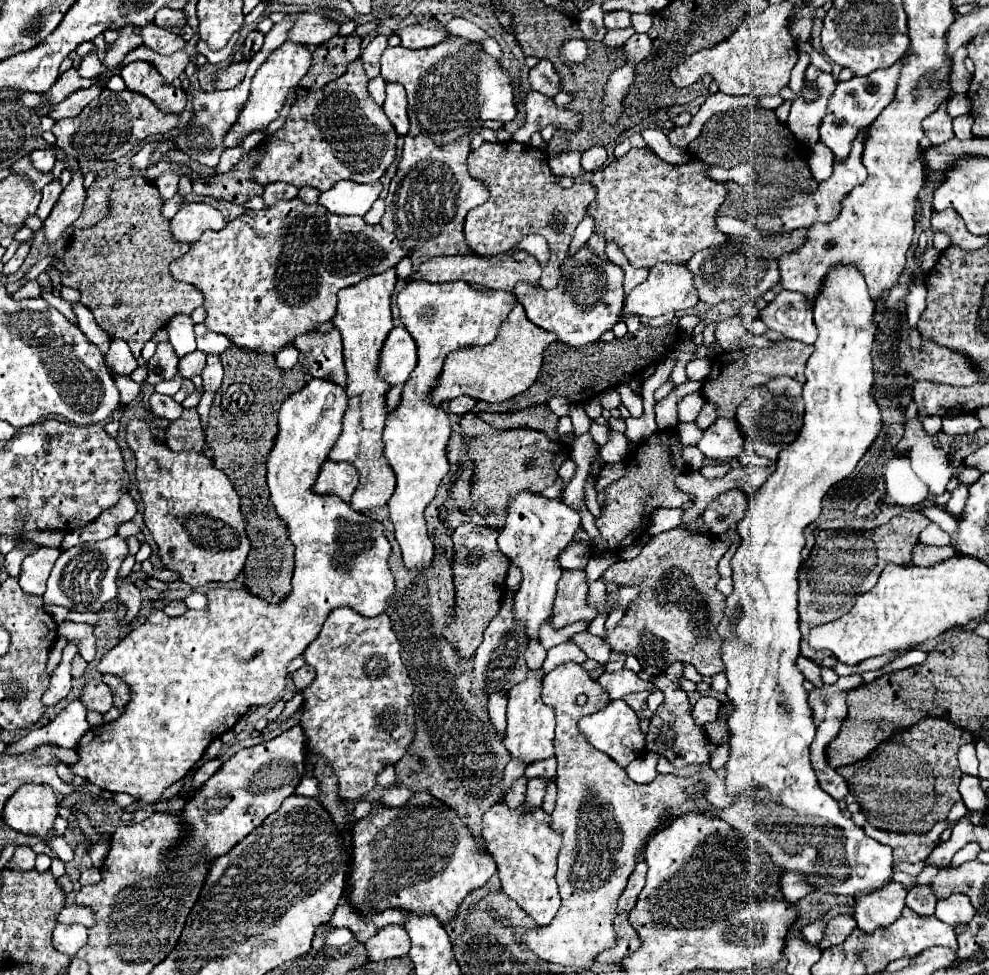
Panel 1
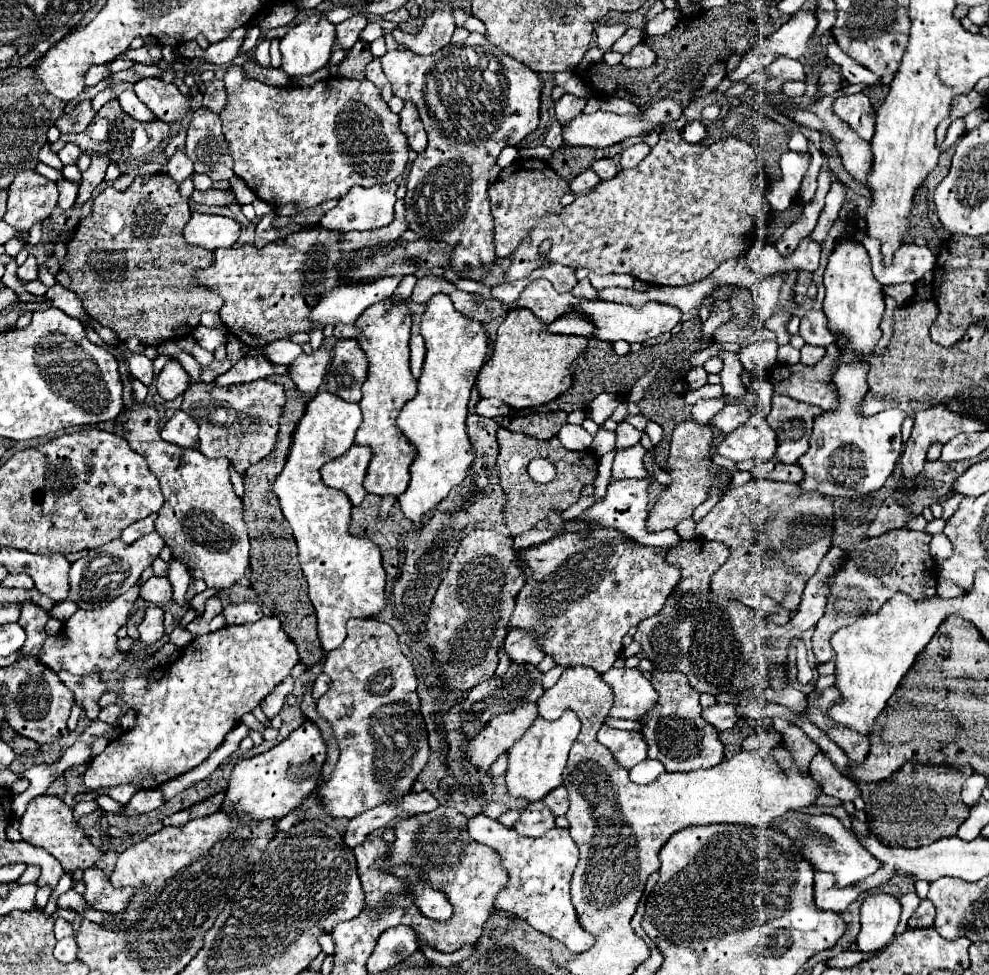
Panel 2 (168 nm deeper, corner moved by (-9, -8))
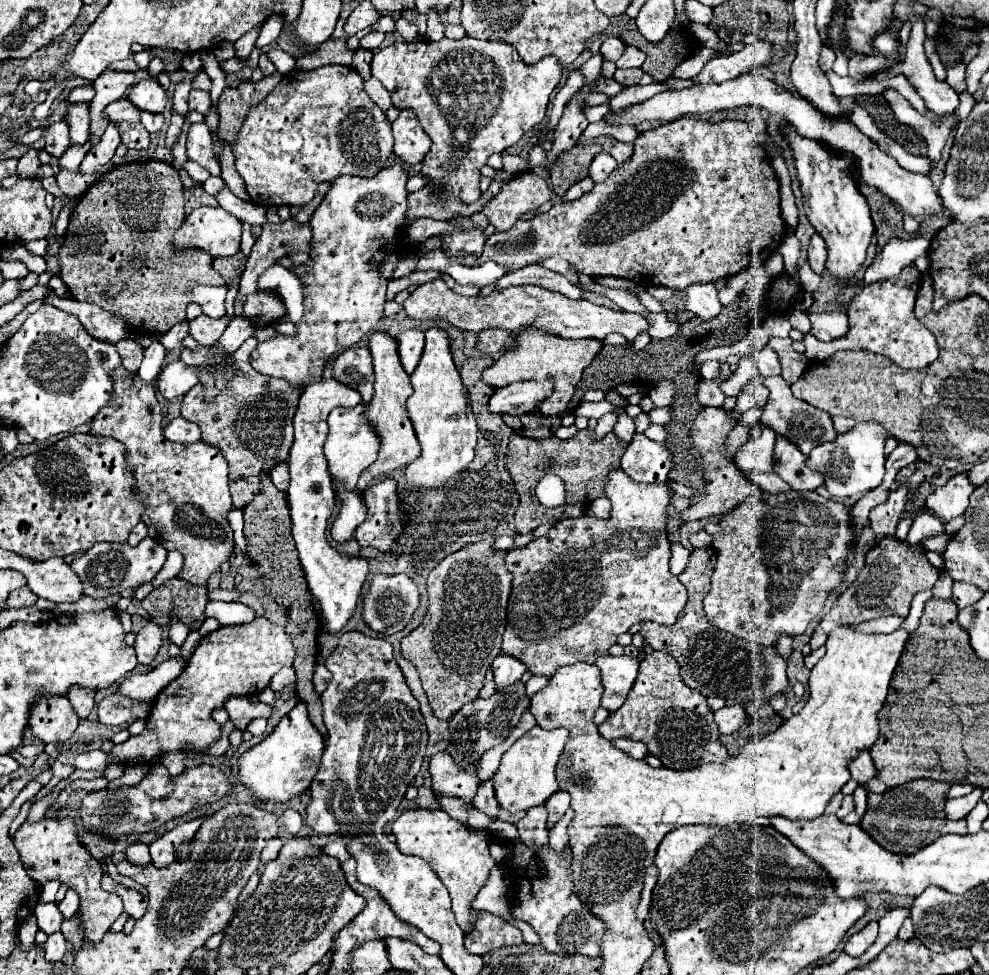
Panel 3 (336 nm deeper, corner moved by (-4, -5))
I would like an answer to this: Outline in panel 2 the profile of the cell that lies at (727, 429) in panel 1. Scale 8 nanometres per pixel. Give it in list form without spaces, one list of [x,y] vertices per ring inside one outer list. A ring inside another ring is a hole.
[[[757,410],[743,426],[735,428],[729,432],[717,446],[717,454],[723,458],[729,458],[733,462],[743,462],[743,460],[757,460],[765,462],[771,460],[777,448],[773,430],[769,428],[767,420],[767,410]]]

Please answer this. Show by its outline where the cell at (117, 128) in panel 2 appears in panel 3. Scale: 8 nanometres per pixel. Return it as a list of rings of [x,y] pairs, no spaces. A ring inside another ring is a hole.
[[[120,99],[116,105],[108,105],[108,119],[120,121],[122,143],[128,149],[148,149],[150,133],[140,123],[140,111],[128,99]]]

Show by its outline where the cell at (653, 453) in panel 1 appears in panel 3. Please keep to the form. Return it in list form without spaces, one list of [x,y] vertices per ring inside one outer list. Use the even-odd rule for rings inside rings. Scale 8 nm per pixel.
[[[706,407],[696,421],[690,427],[690,435],[694,441],[694,447],[700,451],[700,463],[704,465],[704,475],[706,475],[706,497],[698,497],[684,513],[682,513],[682,521],[696,521],[696,519],[708,519],[708,517],[718,517],[724,513],[730,513],[730,509],[738,507],[746,497],[750,495],[760,495],[762,489],[756,487],[756,483],[752,479],[748,479],[734,463],[732,457],[724,455],[724,441],[726,435],[734,429],[736,419],[730,417],[724,409],[720,407]]]

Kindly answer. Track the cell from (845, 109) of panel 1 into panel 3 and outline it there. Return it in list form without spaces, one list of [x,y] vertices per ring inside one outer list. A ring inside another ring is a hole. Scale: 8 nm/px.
[[[814,233],[814,237],[810,239],[810,247],[808,247],[808,263],[810,263],[810,267],[812,267],[812,271],[816,275],[824,275],[826,273],[826,267],[824,267],[826,255],[828,253],[826,253],[824,241],[818,237],[818,233]]]

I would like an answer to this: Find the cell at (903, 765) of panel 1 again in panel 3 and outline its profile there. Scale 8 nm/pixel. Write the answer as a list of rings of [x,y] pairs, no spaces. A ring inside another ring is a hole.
[[[916,779],[900,787],[900,791],[894,789],[890,793],[868,793],[868,811],[862,817],[860,825],[866,833],[884,849],[898,855],[908,855],[910,851],[922,849],[936,841],[942,835],[958,833],[966,835],[966,821],[946,821],[944,817],[944,803],[946,803],[946,791],[950,789],[950,783],[932,781],[932,779]]]

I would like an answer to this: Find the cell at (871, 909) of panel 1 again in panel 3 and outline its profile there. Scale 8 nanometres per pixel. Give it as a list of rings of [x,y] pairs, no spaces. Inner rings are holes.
[[[870,921],[862,931],[848,937],[848,941],[844,945],[844,953],[850,957],[860,957],[876,941],[876,935],[878,935],[878,923]]]

